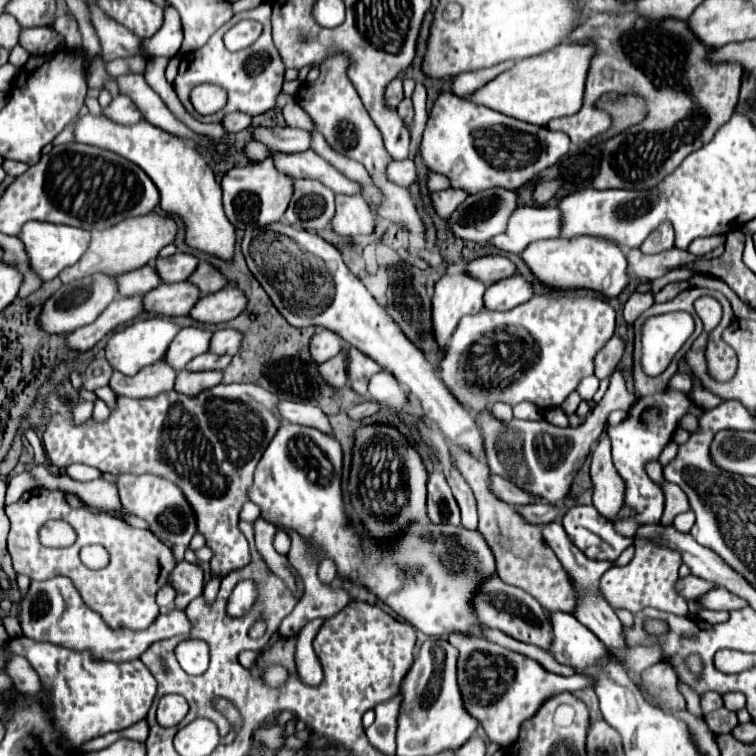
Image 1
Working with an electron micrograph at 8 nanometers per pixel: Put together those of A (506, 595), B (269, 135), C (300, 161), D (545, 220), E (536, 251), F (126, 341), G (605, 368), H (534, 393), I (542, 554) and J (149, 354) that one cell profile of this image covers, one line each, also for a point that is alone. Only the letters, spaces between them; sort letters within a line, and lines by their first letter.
A
B
C
D
E
F J
G
H
I

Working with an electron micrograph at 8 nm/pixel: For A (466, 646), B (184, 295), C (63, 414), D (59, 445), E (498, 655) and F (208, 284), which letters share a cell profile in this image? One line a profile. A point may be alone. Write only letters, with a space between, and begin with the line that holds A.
A E
B
C D
F

